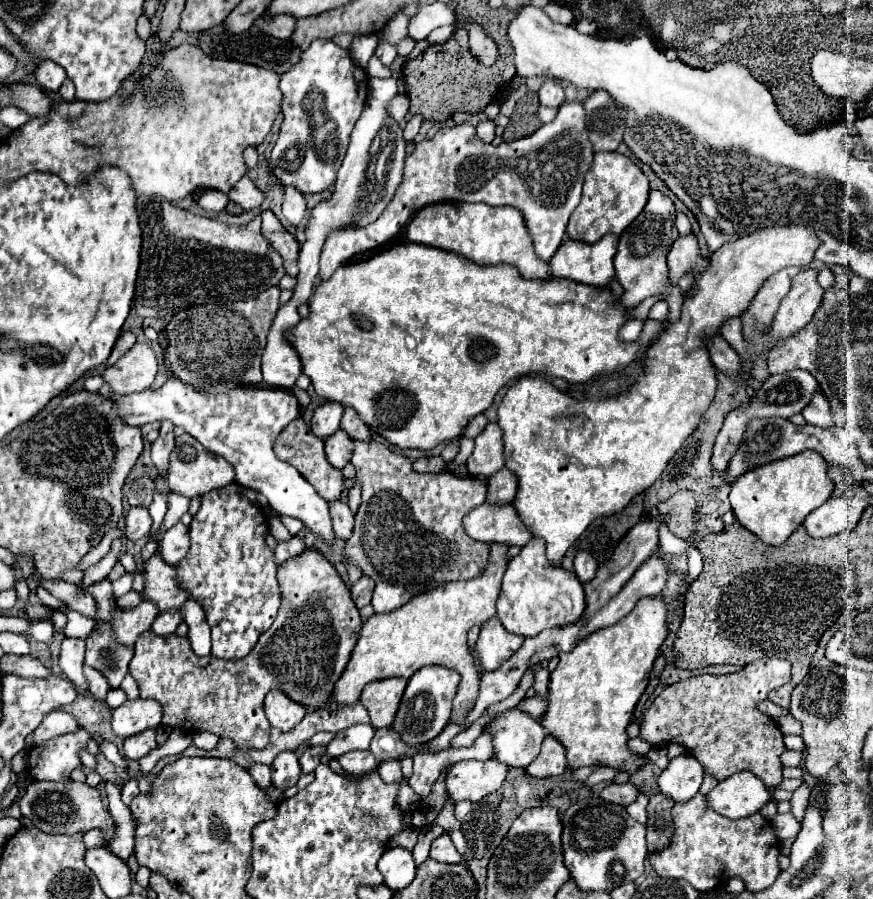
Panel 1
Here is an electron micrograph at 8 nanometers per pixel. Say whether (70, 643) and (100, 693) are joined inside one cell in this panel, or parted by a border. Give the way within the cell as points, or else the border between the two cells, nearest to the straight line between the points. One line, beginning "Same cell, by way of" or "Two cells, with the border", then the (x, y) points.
Two cells, with the border (85, 665), (83, 669), (83, 675), (88, 685), (86, 693)

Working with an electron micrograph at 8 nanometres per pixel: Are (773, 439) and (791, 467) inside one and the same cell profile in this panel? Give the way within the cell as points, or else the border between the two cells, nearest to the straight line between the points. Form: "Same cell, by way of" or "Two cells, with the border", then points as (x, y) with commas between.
Two cells, with the border (759, 468), (776, 460), (800, 455), (800, 452), (813, 450)

